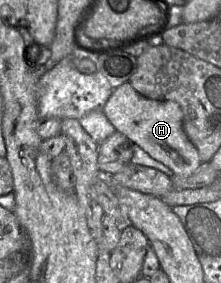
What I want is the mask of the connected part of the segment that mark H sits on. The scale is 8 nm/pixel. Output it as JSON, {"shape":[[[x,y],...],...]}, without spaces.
{"shape":[[[125,82],[113,90],[103,107],[103,112],[116,131],[140,146],[153,159],[170,168],[174,175],[188,177],[200,167],[202,161],[197,148],[183,130],[182,110],[177,102],[146,98],[139,94],[129,82]]]}

